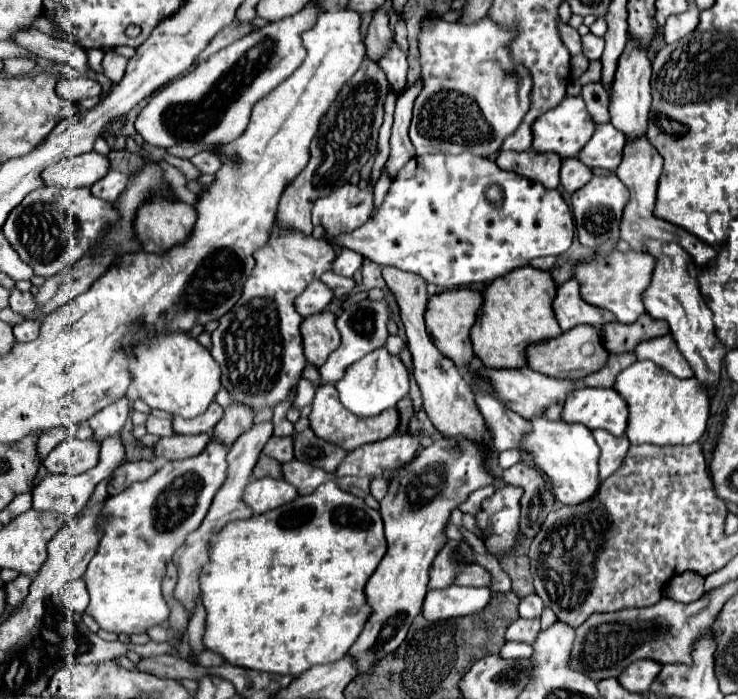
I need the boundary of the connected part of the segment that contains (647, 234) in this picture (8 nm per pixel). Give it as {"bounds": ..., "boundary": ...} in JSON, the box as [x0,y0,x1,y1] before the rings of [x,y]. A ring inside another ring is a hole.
{"bounds":[615,135,717,269],"boundary":[[[645,135],[637,137],[637,139],[629,139],[625,143],[625,151],[623,151],[623,161],[617,167],[615,175],[629,187],[631,191],[631,199],[629,199],[629,207],[625,207],[623,213],[623,221],[621,221],[621,239],[627,241],[631,245],[633,251],[639,253],[647,253],[645,247],[645,239],[661,239],[667,243],[677,243],[681,245],[695,261],[695,265],[699,269],[705,269],[709,265],[713,265],[713,261],[717,259],[717,249],[703,243],[701,239],[697,239],[695,235],[687,233],[685,229],[669,223],[669,221],[661,221],[659,217],[653,217],[653,205],[655,205],[655,191],[657,191],[657,181],[661,175],[661,167],[663,167],[663,159],[661,155],[655,151],[655,147],[649,143],[649,139]]]}

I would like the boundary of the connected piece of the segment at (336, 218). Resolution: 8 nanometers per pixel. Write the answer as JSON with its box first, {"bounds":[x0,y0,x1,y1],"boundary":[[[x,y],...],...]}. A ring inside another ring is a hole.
{"bounds":[313,183,373,235],"boundary":[[[353,183],[341,185],[333,195],[317,199],[313,205],[313,225],[325,227],[325,235],[355,231],[373,213],[373,187],[359,189]]]}

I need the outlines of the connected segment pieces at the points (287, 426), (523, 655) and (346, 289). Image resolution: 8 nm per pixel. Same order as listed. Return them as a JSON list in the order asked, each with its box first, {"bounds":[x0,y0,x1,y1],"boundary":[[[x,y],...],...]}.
[{"bounds":[273,393,295,435],"boundary":[[[293,393],[293,397],[289,399],[289,401],[283,401],[283,403],[279,403],[277,405],[277,409],[275,409],[275,417],[273,417],[273,435],[293,435],[293,423],[289,423],[287,421],[287,411],[291,409],[291,403],[293,403],[293,399],[295,399],[295,393]]]},{"bounds":[501,641,531,659],"boundary":[[[507,641],[501,649],[501,657],[505,657],[505,659],[527,659],[527,657],[531,657],[531,645]]]},{"bounds":[321,271,355,299],"boundary":[[[327,271],[325,275],[321,275],[321,281],[323,281],[327,287],[333,289],[333,293],[335,293],[337,299],[347,297],[347,295],[353,291],[353,287],[355,287],[355,281],[353,281],[353,279],[345,279],[345,277],[341,277],[341,275],[333,275],[333,271]]]}]

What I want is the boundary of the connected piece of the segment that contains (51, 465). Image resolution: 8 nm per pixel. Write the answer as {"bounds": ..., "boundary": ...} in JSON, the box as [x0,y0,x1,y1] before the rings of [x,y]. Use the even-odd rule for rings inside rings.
{"bounds":[43,439,99,475],"boundary":[[[65,439],[59,443],[45,459],[43,465],[49,473],[67,473],[79,475],[93,469],[99,463],[99,443],[81,441],[81,439]]]}

